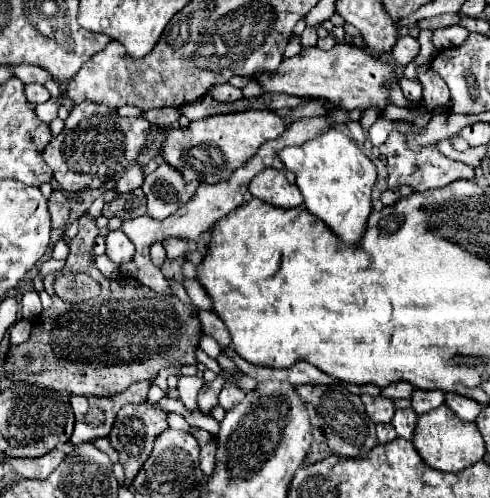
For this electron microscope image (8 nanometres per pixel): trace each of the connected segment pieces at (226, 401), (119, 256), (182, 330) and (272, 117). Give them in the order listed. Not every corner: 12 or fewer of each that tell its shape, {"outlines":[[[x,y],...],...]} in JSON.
{"outlines":[[[225,382],[219,394],[219,406],[229,410],[245,398],[245,392]],[[123,230],[105,236],[113,262],[133,260],[135,246]],[[89,214],[55,294],[5,372],[75,396],[115,396],[197,364],[197,308],[137,278],[105,278]],[[273,110],[209,116],[169,132],[163,158],[217,184],[285,132]]]}

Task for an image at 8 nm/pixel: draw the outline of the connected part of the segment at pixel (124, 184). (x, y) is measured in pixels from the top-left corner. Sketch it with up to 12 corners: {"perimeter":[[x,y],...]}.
{"perimeter":[[133,164],[115,186],[121,194],[139,188],[143,166]]}

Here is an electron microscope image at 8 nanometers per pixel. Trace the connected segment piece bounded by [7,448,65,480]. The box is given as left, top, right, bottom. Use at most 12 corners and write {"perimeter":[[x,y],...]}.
{"perimeter":[[65,454],[7,460],[23,478],[45,480]]}

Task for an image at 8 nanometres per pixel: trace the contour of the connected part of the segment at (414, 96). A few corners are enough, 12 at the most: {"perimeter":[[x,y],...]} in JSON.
{"perimeter":[[401,78],[399,86],[405,94],[407,108],[421,102],[419,80]]}

